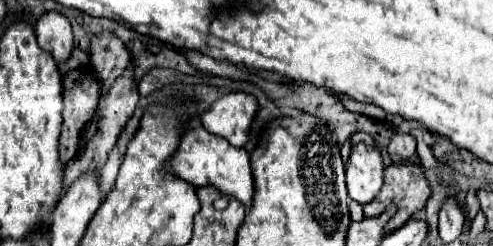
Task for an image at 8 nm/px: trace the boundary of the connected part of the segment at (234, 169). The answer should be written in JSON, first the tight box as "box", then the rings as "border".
{"box":[168,125,254,209],"border":[[[200,125],[188,127],[182,133],[180,145],[178,145],[176,153],[172,155],[172,159],[168,159],[168,165],[170,165],[172,175],[178,175],[180,179],[184,179],[190,185],[196,185],[196,187],[214,185],[222,193],[234,195],[238,201],[242,201],[246,205],[246,209],[252,203],[254,179],[252,179],[252,171],[250,171],[250,155],[242,147],[232,147],[226,143],[226,139],[220,139],[220,137],[208,133]]]}

